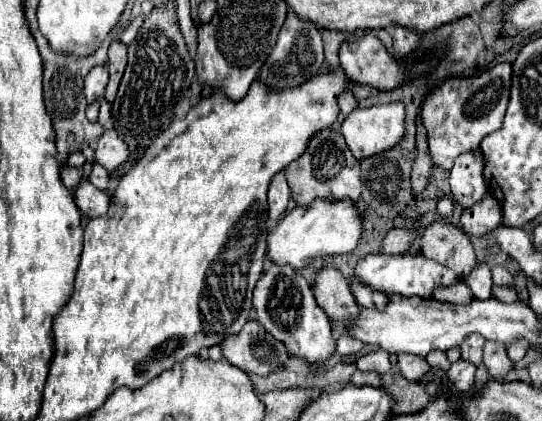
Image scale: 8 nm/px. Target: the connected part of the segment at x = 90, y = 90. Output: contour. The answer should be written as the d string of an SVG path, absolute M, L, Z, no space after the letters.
M97 65L97 67L93 67L89 71L89 75L85 77L85 97L87 97L87 103L103 99L103 91L105 91L107 79L109 79L109 73L107 73L105 65Z

